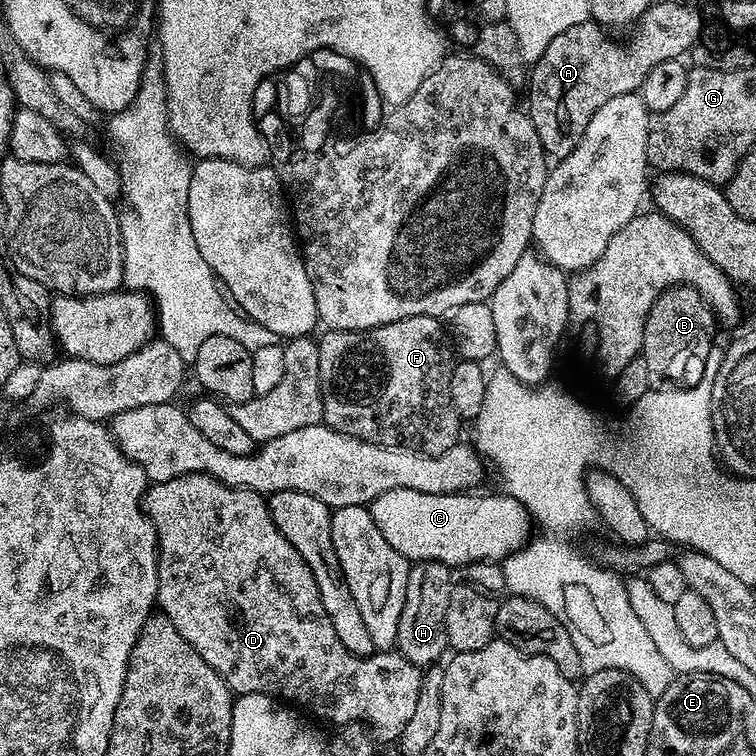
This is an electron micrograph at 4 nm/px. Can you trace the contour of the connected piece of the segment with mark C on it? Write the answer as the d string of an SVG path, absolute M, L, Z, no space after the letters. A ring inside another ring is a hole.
M400 487L398 490L388 490L385 494L380 494L372 500L368 509L386 542L389 542L398 554L406 557L409 563L438 561L448 567L457 568L462 565L502 562L528 543L534 530L534 521L524 504L512 496L503 492L486 496L476 495L480 494L424 494L422 491Z

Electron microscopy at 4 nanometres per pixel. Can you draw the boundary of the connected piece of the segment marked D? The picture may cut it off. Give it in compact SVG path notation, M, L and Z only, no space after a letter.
M195 472L170 478L166 482L149 483L148 489L144 491L142 503L144 513L152 519L158 542L156 602L159 611L166 618L170 618L170 622L174 622L174 630L178 630L178 634L182 634L182 638L186 638L186 642L190 642L190 646L194 646L194 650L202 654L204 661L228 683L233 693L265 692L267 696L279 698L289 705L301 704L306 711L313 712L320 720L329 720L333 726L363 721L368 728L374 730L381 741L382 739L399 741L402 730L406 730L406 722L410 722L418 703L418 690L422 690L424 672L418 665L411 664L398 650L391 652L377 650L371 656L355 656L350 654L350 650L346 650L346 646L342 646L342 642L338 642L338 634L334 634L334 622L330 622L330 614L326 614L326 606L322 606L322 594L318 594L318 582L314 582L310 566L306 566L302 554L298 554L298 550L294 550L294 546L286 542L282 530L274 526L274 518L270 518L267 499L261 493L249 488L232 488L212 476Z

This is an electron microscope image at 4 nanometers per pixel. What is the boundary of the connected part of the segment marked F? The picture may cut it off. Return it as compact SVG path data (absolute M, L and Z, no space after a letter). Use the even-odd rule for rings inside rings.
M411 316L410 318L402 318L398 322L390 322L361 332L325 331L323 333L325 336L319 337L318 340L320 346L318 350L318 370L320 371L320 389L322 390L322 402L324 403L323 423L347 436L357 436L360 440L369 440L375 444L397 444L403 448L412 448L416 452L425 452L428 456L440 456L446 450L454 447L461 439L460 427L462 427L460 415L454 410L450 398L450 374L454 363L454 348L446 335L445 325L443 328L440 324L443 323L435 316Z

